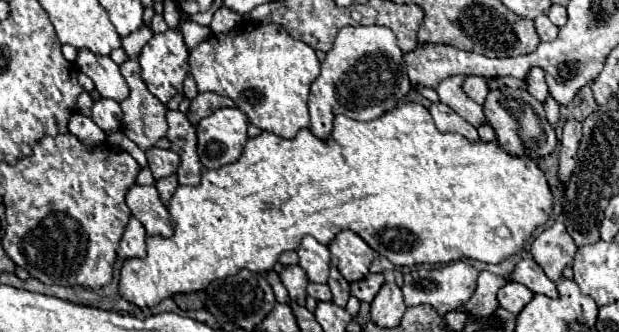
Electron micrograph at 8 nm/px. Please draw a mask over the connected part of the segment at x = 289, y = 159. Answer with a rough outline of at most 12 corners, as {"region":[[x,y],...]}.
{"region":[[403,103],[249,139],[171,197],[139,309],[305,235],[399,267],[503,263],[555,205],[537,159]]}

